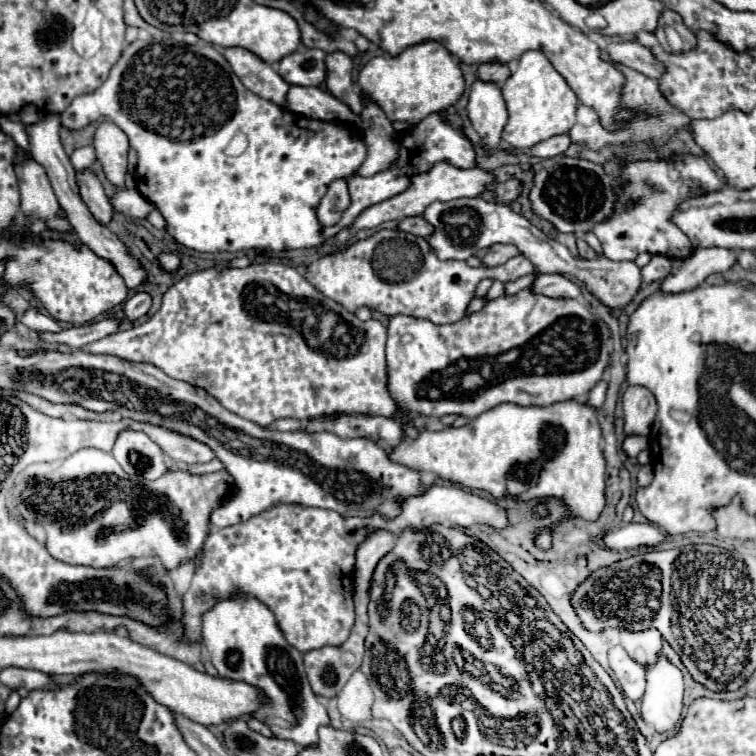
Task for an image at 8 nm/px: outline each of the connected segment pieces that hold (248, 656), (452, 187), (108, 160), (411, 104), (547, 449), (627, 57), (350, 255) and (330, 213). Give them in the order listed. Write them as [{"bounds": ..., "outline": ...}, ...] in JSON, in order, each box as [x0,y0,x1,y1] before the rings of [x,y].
[{"bounds":[203,598,331,748],"outline":[[[253,598],[219,600],[203,616],[203,644],[221,678],[245,682],[259,690],[263,700],[253,712],[253,718],[267,724],[275,738],[291,740],[301,748],[317,744],[317,730],[331,724],[327,708],[317,700],[307,682],[303,654],[281,636],[281,630],[265,604]]]},{"bounds":[351,162,495,230],"outline":[[[441,162],[441,164],[435,164],[429,172],[425,172],[425,176],[415,176],[413,178],[413,184],[403,192],[403,194],[397,194],[389,200],[383,200],[379,204],[373,204],[369,208],[365,208],[357,218],[355,222],[351,224],[353,230],[361,230],[361,228],[377,228],[379,224],[383,222],[389,222],[389,220],[403,220],[405,216],[421,216],[421,212],[435,200],[455,200],[455,198],[463,198],[463,196],[469,196],[469,198],[475,198],[475,196],[481,196],[485,192],[485,188],[495,180],[495,176],[483,168],[471,168],[471,170],[459,170],[459,168],[453,168],[451,164],[447,162]]]},{"bounds":[93,122,131,186],"outline":[[[101,122],[95,132],[93,146],[107,178],[115,186],[123,186],[127,172],[127,154],[131,148],[125,132],[121,132],[121,128],[117,128],[113,122]]]},{"bounds":[359,40,465,126],"outline":[[[427,40],[405,48],[397,56],[383,54],[371,58],[359,74],[359,88],[361,92],[369,92],[369,96],[381,104],[391,122],[407,122],[413,126],[425,116],[453,106],[461,98],[465,82],[459,62],[449,50],[441,42]]]},{"bounds":[391,400,605,520],"outline":[[[567,400],[567,402],[557,402],[557,404],[551,404],[551,406],[517,406],[517,404],[499,404],[497,408],[493,410],[487,410],[485,414],[481,414],[477,420],[471,420],[467,426],[463,428],[447,428],[443,432],[421,432],[421,436],[417,440],[413,440],[411,444],[403,442],[401,446],[393,448],[391,450],[391,460],[399,462],[399,464],[405,464],[413,470],[421,470],[421,472],[435,472],[439,474],[443,480],[451,480],[455,484],[461,484],[461,486],[467,486],[471,490],[487,490],[493,498],[503,498],[503,496],[509,496],[509,498],[515,498],[515,500],[535,500],[535,498],[549,498],[549,496],[557,496],[557,498],[563,498],[563,502],[569,506],[571,514],[573,516],[579,516],[579,518],[585,518],[585,520],[595,520],[603,506],[605,506],[605,458],[603,458],[603,450],[601,450],[601,428],[599,428],[599,422],[597,422],[597,414],[595,410],[585,404],[585,402],[579,402],[579,400]]]},{"bounds":[605,42,663,78],"outline":[[[611,42],[607,44],[605,54],[609,56],[609,60],[625,64],[649,78],[659,78],[663,72],[661,62],[653,60],[653,54],[639,42],[619,42],[619,44]]]},{"bounds":[303,230,533,326],"outline":[[[377,230],[373,236],[365,240],[357,240],[355,244],[347,246],[343,252],[335,252],[329,256],[323,256],[307,266],[303,276],[317,288],[325,290],[325,296],[335,300],[337,304],[345,306],[349,312],[357,312],[357,308],[367,306],[371,310],[377,310],[385,316],[397,316],[397,314],[407,314],[415,318],[429,320],[437,326],[441,324],[453,324],[461,320],[467,312],[467,306],[473,300],[479,280],[485,276],[501,282],[511,282],[517,280],[519,276],[525,276],[533,272],[533,264],[525,256],[515,256],[509,258],[505,264],[495,266],[495,268],[471,268],[463,260],[441,260],[435,250],[429,246],[429,242],[421,236],[413,236],[401,230]]]},{"bounds":[317,178,351,226],"outline":[[[339,178],[329,184],[329,190],[317,208],[317,218],[321,224],[333,226],[341,220],[341,214],[347,210],[349,202],[351,202],[351,200],[343,200],[343,198],[349,198],[349,188],[347,188],[347,180]]]}]

